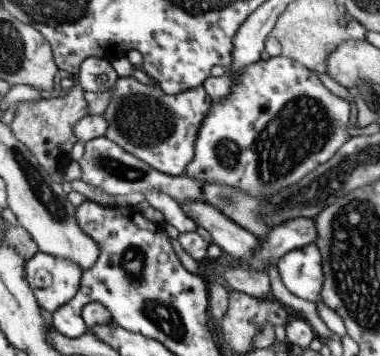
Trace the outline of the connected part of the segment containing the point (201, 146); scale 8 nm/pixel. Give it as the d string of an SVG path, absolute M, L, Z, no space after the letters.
M278 55L268 60L259 59L231 72L235 75L231 92L225 98L211 102L211 111L198 128L192 160L184 174L203 182L222 182L240 188L245 194L264 201L272 192L296 183L325 163L347 140L350 105L332 95L313 70L304 64Z

